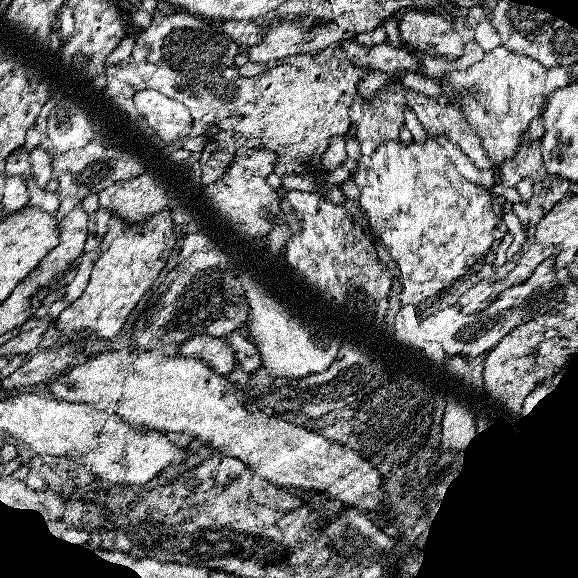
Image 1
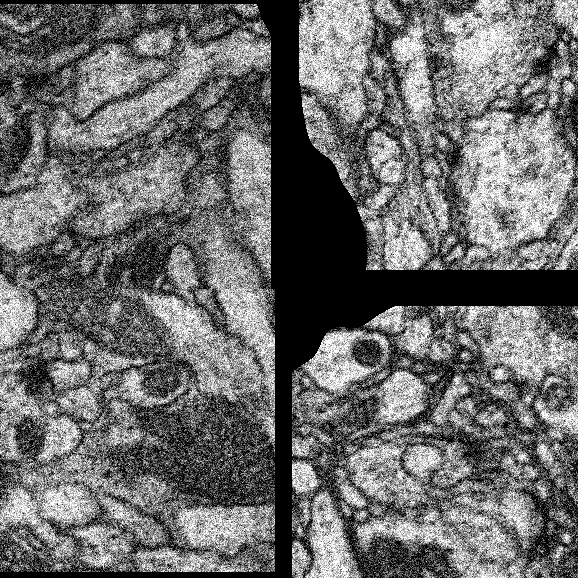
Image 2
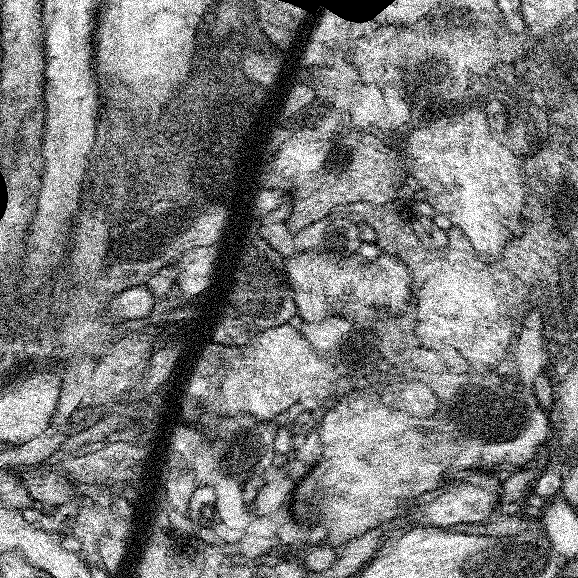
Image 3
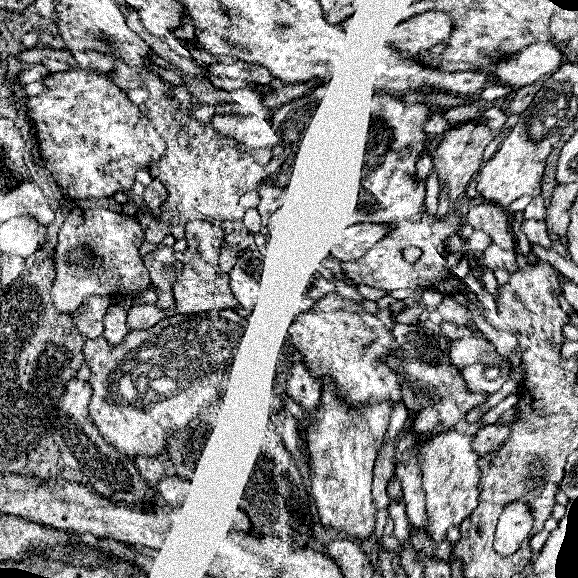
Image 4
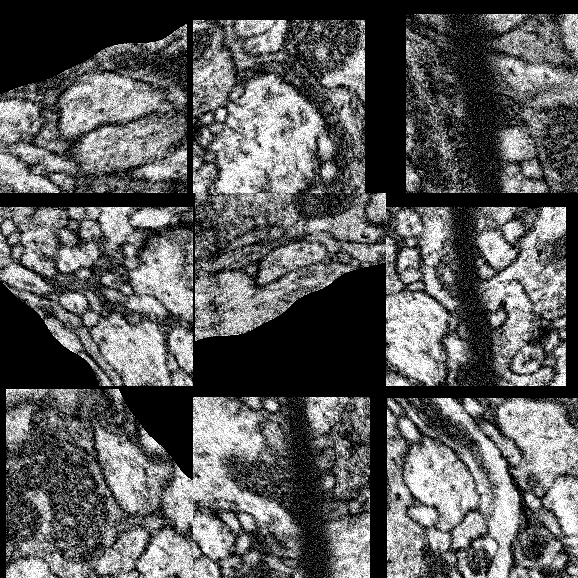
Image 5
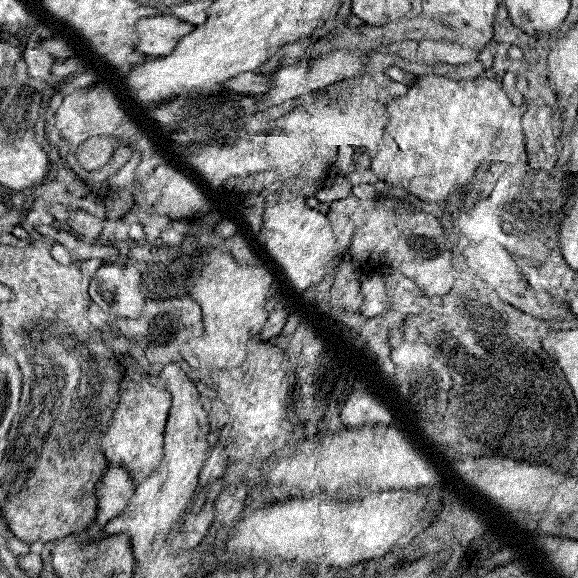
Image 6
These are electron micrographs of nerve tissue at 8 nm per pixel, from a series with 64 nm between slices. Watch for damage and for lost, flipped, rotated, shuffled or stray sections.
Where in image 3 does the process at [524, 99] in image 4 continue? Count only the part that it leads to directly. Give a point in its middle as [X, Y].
[506, 525]

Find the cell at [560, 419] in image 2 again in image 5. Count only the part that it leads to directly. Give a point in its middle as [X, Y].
[479, 553]

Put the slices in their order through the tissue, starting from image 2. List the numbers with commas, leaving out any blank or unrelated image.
2, 6, 1, 4, 3, 5

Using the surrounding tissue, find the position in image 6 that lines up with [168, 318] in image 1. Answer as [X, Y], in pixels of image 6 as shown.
[316, 403]

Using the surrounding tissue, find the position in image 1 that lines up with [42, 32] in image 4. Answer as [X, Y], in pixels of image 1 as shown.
[518, 173]

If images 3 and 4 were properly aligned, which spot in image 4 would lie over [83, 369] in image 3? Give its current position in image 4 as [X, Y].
[302, 576]

